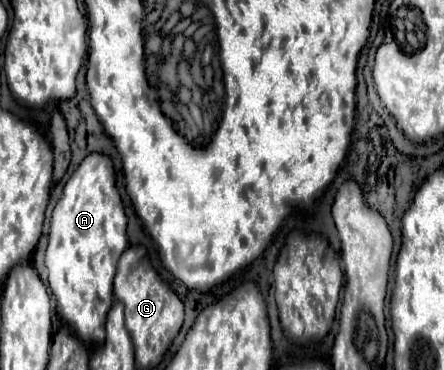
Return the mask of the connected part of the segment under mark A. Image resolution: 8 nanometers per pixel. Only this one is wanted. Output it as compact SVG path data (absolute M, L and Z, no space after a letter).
M92 152L88 154L70 180L62 190L62 198L58 200L48 234L48 248L46 248L46 268L50 288L58 302L58 314L68 324L80 340L86 340L88 346L98 346L104 342L104 320L112 306L112 278L116 272L116 262L124 248L128 246L126 238L126 214L122 206L122 198L116 188L116 172L114 164L106 154Z

